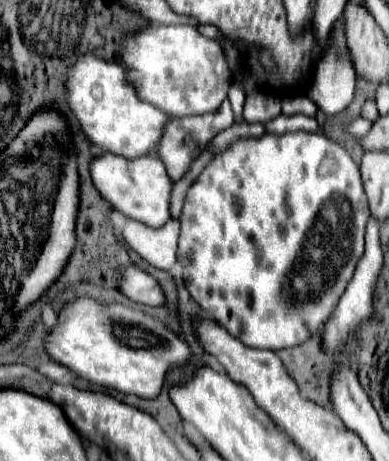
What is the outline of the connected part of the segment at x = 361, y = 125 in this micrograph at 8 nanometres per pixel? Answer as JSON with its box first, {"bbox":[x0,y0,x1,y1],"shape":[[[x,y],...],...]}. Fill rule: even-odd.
{"bbox":[349,117,373,137],"shape":[[[357,117],[357,119],[351,123],[349,133],[355,135],[355,137],[363,137],[363,135],[367,135],[367,131],[369,131],[371,125],[373,125],[371,121],[367,121],[367,119],[363,119],[363,117]]]}

